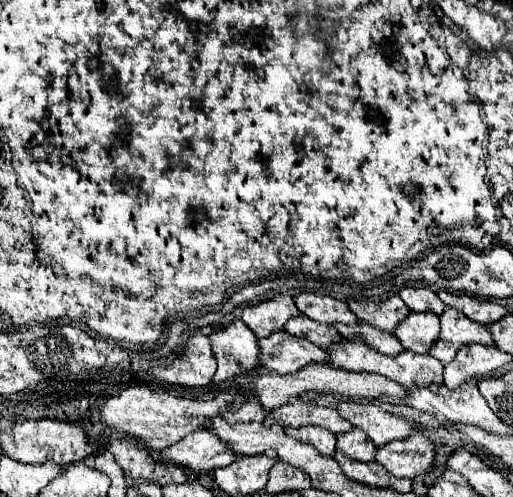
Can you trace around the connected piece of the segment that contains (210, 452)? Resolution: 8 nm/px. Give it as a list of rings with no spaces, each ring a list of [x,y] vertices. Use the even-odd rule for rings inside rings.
[[[195,431],[187,437],[183,437],[179,443],[167,447],[163,451],[163,457],[179,463],[195,473],[213,471],[217,467],[225,467],[237,459],[235,451],[227,447],[217,435],[211,431]]]

